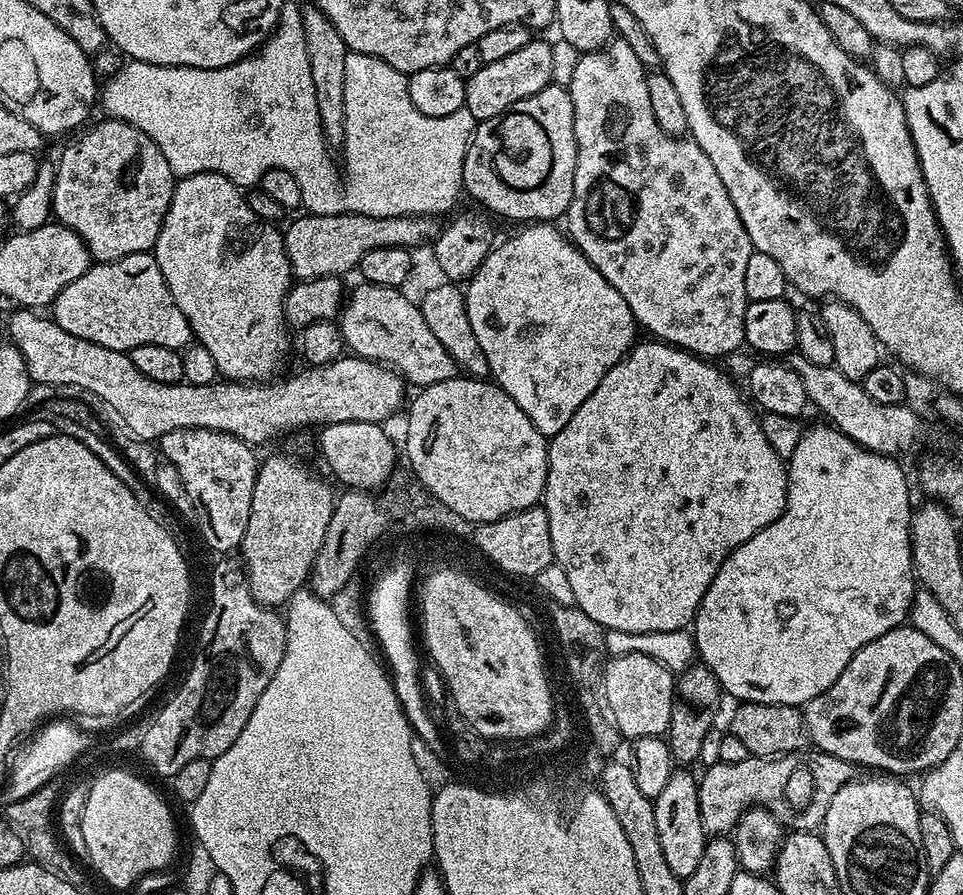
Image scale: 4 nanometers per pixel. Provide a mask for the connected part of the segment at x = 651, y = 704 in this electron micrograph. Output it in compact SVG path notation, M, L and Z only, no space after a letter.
M630 653L611 657L607 661L604 674L607 700L624 738L633 741L647 736L664 736L667 733L672 701L678 696L673 673L646 654Z

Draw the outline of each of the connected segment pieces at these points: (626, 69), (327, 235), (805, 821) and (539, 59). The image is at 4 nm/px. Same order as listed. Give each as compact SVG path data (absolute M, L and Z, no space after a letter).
M619 38L608 41L604 47L585 52L581 55L578 66L574 66L574 78L566 86L572 105L574 106L574 138L576 139L576 169L574 170L574 194L566 213L568 220L567 235L580 253L590 261L626 298L626 306L630 306L632 316L637 325L648 332L653 332L657 341L675 344L693 356L716 358L712 356L728 356L736 347L744 344L744 319L750 303L746 294L746 266L750 262L750 254L754 251L750 242L750 234L746 234L746 226L742 226L742 218L738 210L734 210L734 202L730 202L730 194L726 194L726 186L722 186L722 178L718 178L718 170L714 170L714 162L706 158L706 154L690 138L667 136L658 126L654 118L654 109L650 107L650 97L646 90L648 72L642 62L634 54L631 46Z
M339 212L333 216L303 215L282 232L286 258L297 281L317 280L323 276L343 277L343 272L351 268L353 271L370 250L379 250L382 246L417 250L424 243L435 241L442 227L435 216L370 218L357 212Z
M801 750L798 752L789 752L787 756L774 756L771 758L765 758L762 756L748 756L746 762L734 762L733 764L710 764L703 769L704 777L699 777L698 783L700 789L698 790L698 808L702 814L702 826L705 833L709 837L723 837L725 834L731 833L736 828L740 821L740 817L743 816L747 810L752 808L764 808L766 811L771 812L777 817L780 823L785 829L795 830L798 832L816 832L821 827L826 818L826 810L830 806L830 802L834 798L834 794L838 794L838 790L842 790L842 786L846 786L854 778L854 765L850 762L846 762L842 758L834 758L830 754L821 752L819 750Z
M532 38L526 46L522 46L522 50L508 55L507 58L502 58L499 62L482 64L478 72L467 80L464 107L468 108L472 117L479 122L502 114L510 106L514 106L514 102L522 102L522 98L530 98L530 94L538 94L538 90L547 88L552 83L551 53L552 45L547 39L544 41Z

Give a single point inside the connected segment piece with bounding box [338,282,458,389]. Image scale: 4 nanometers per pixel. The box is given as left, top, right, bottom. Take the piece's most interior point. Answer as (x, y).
(378, 323)

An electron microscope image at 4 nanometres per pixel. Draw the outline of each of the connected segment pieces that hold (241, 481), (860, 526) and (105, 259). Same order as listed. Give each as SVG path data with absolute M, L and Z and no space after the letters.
M206 428L170 430L158 441L160 456L178 470L194 513L194 521L200 527L204 540L216 552L239 549L246 534L246 522L250 522L250 498L254 498L254 484L258 469L258 457L253 449L237 436L215 432Z
M820 422L817 428L801 431L798 446L794 446L794 454L787 457L788 497L784 513L777 520L770 522L754 538L742 542L722 562L718 574L714 574L714 582L706 590L700 607L696 610L694 621L694 639L699 659L718 678L721 689L728 692L740 702L750 704L790 704L803 706L818 694L822 694L846 670L850 658L858 654L862 646L874 642L874 638L882 638L890 630L901 627L909 619L909 609L912 606L914 592L908 589L908 583L913 583L912 571L912 513L914 503L908 493L908 480L900 469L899 459L883 456L855 444L846 434L837 428Z
M104 118L101 124L83 132L75 137L77 140L61 154L56 164L51 215L82 238L93 261L109 264L130 254L152 252L172 201L174 177L170 162L166 162L162 150L158 150L142 130L130 126L125 120Z

